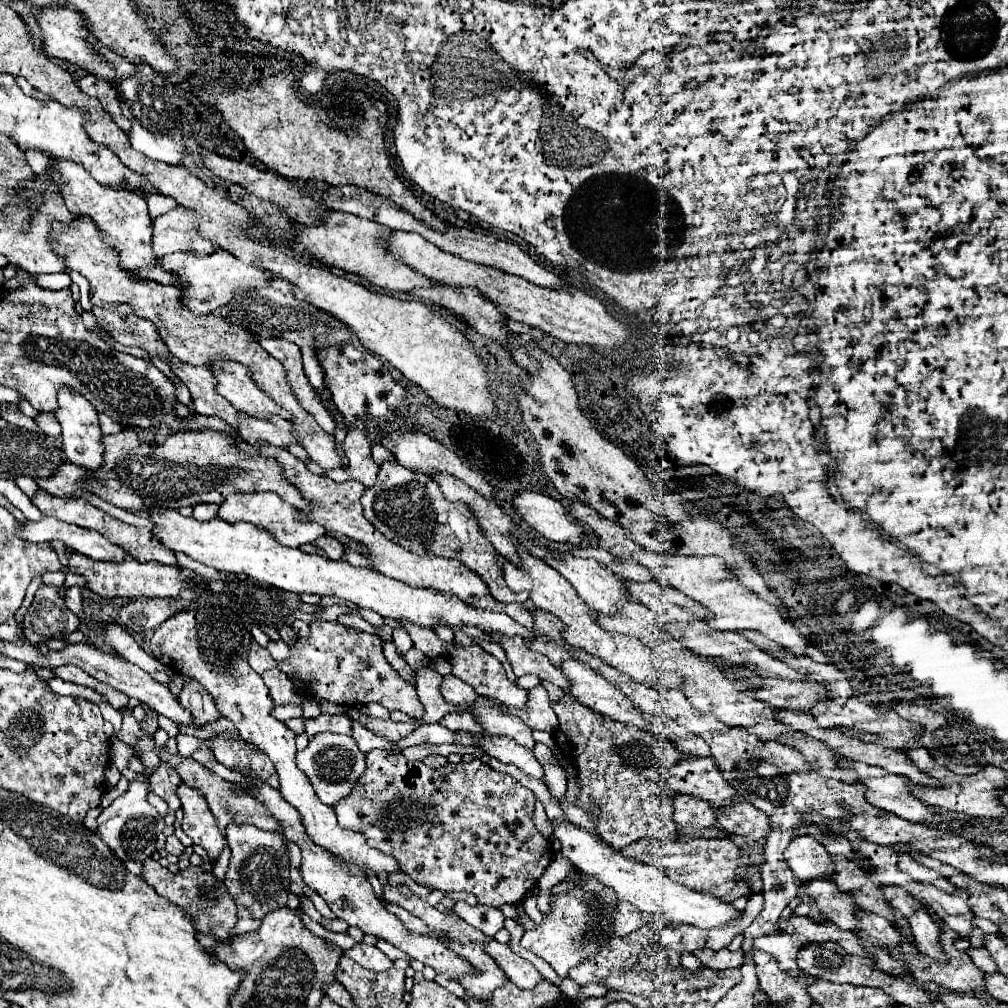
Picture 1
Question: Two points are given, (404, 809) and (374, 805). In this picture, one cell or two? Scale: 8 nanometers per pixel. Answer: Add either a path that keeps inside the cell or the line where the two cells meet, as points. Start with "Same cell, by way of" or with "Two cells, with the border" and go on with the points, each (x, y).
Same cell, by way of (388, 811)

